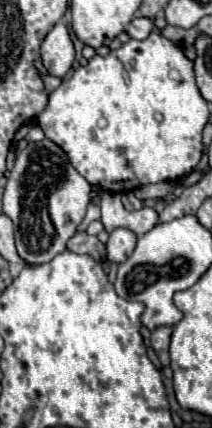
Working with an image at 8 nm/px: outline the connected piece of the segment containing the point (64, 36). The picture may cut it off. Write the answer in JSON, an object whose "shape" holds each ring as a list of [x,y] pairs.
{"shape":[[[56,23],[40,45],[40,57],[48,75],[64,77],[74,63],[74,45],[64,23]]]}

